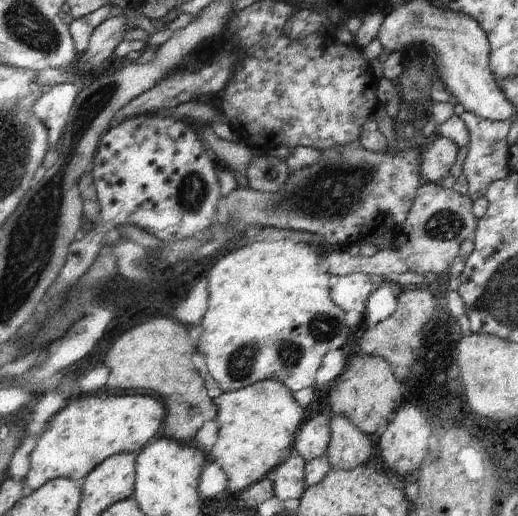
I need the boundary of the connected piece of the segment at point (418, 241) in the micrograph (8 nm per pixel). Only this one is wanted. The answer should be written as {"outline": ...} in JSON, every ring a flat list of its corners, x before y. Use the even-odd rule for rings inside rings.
{"outline":[[424,182,416,192,406,220,391,230,388,245,370,257,352,257,340,250,330,253,322,264,325,270,338,277,363,273,373,278,388,277,391,282,396,282,396,277,401,272,411,271,421,275,424,272,447,272,453,258,458,256,459,244,474,237,478,220,471,213,471,204,472,200,467,194,459,195,453,189,441,187,436,182]]}

